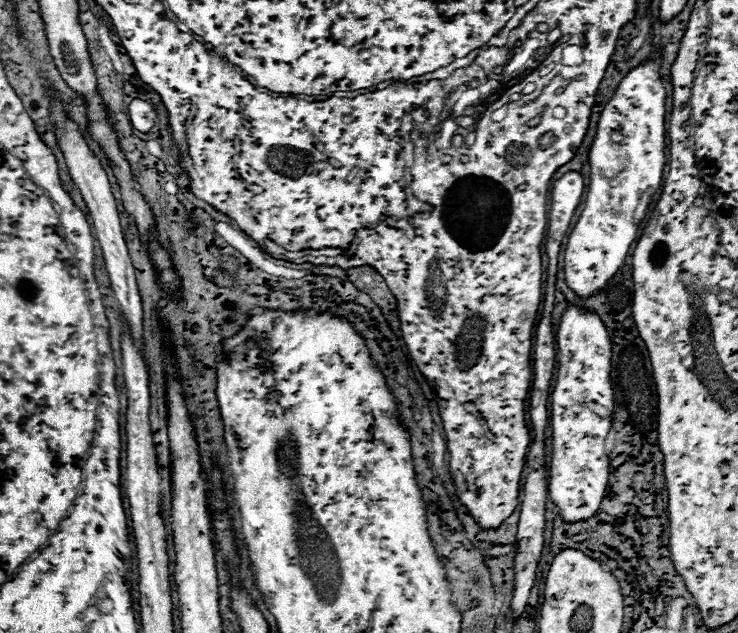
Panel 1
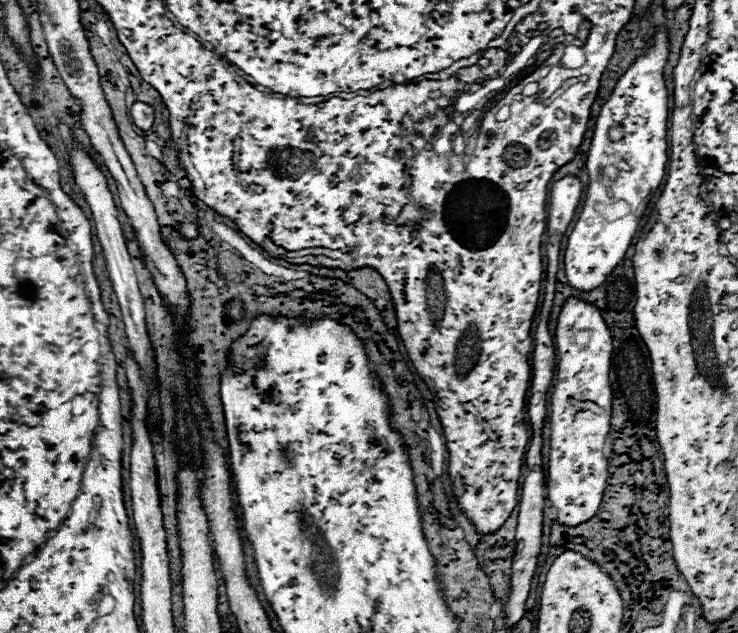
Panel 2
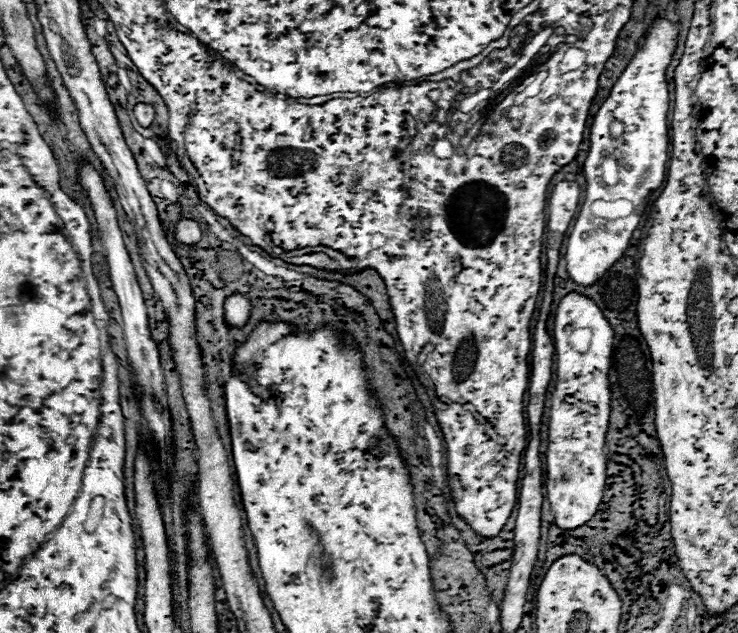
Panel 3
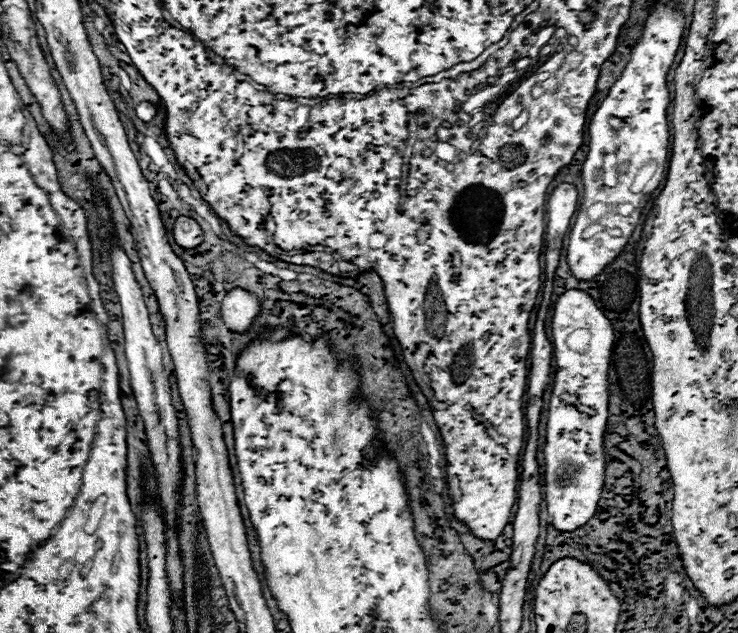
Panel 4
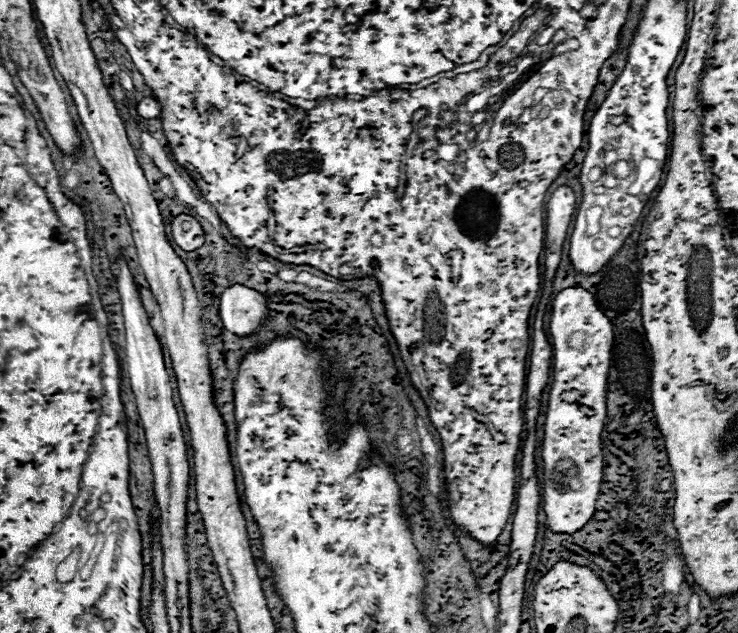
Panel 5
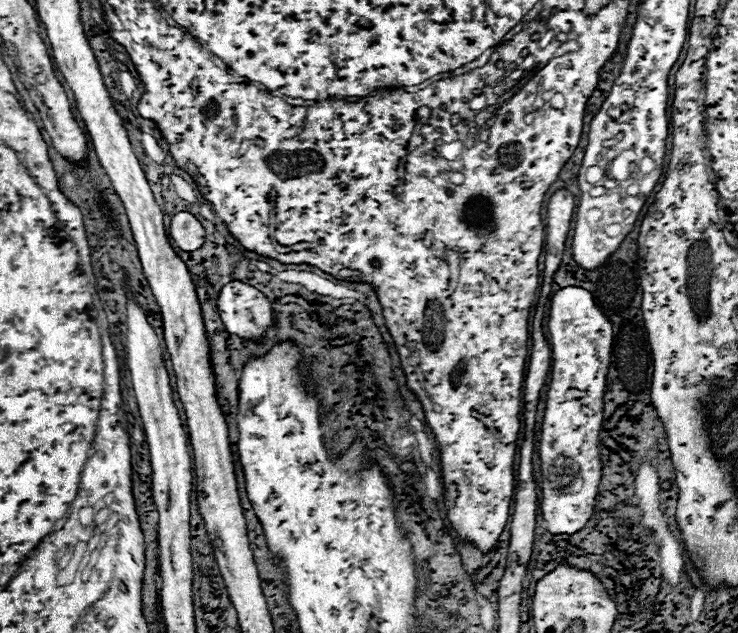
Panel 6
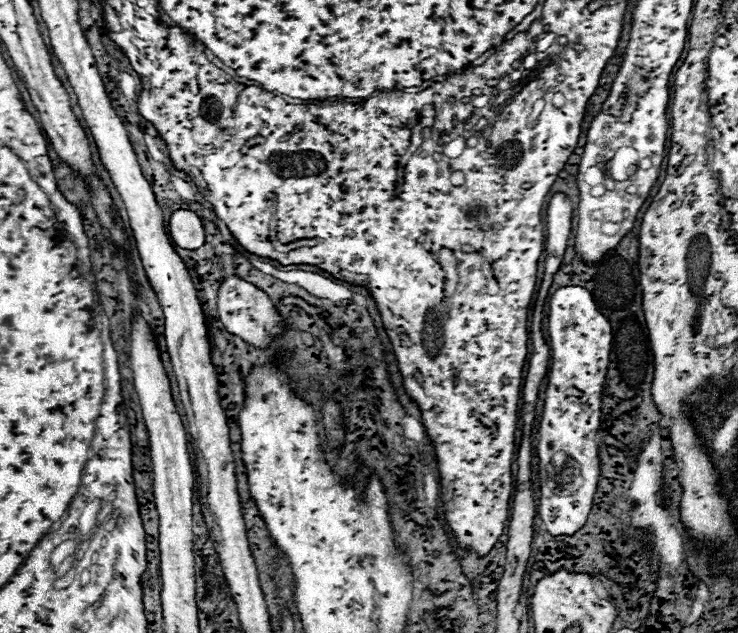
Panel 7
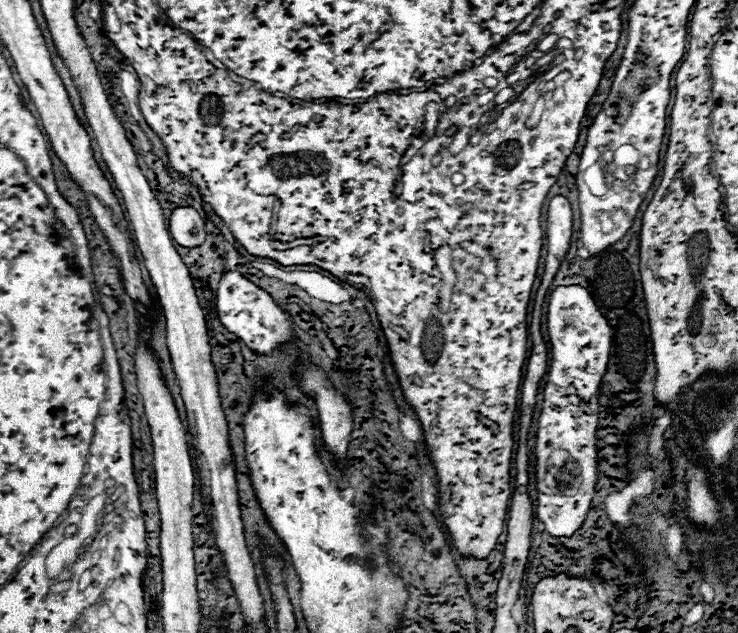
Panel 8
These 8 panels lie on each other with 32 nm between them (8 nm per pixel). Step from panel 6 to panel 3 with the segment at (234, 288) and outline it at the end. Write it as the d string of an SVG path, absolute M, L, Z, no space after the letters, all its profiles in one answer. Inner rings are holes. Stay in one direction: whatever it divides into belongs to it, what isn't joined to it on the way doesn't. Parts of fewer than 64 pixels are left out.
M234 292L224 300L224 320L232 328L242 328L244 324L248 324L252 310L254 310L252 302L240 292Z

